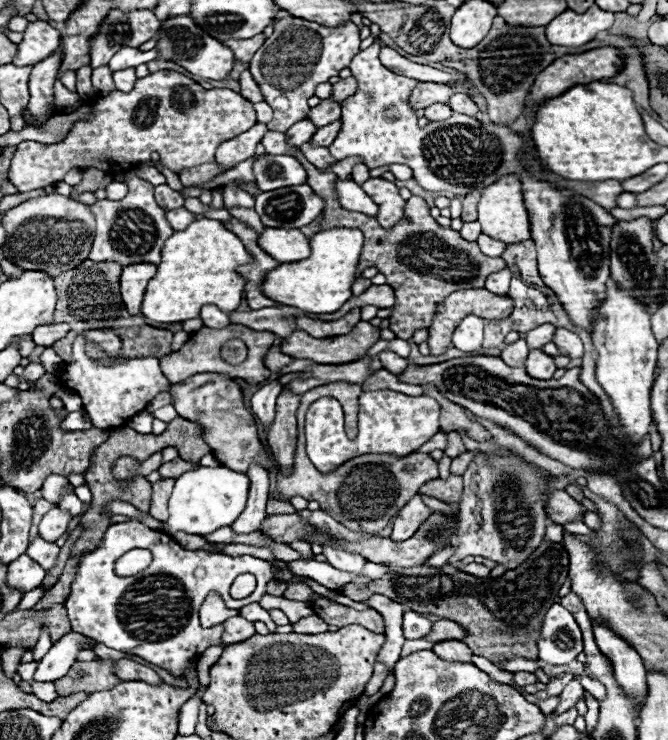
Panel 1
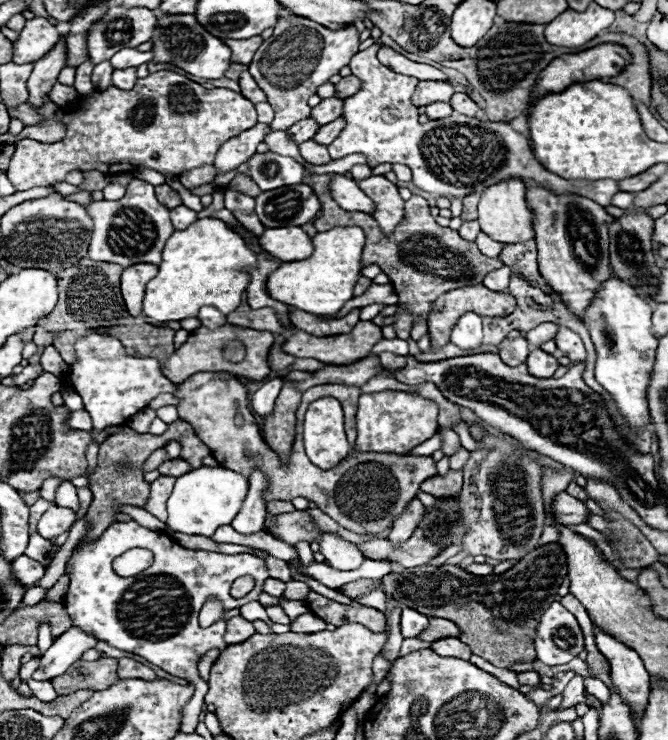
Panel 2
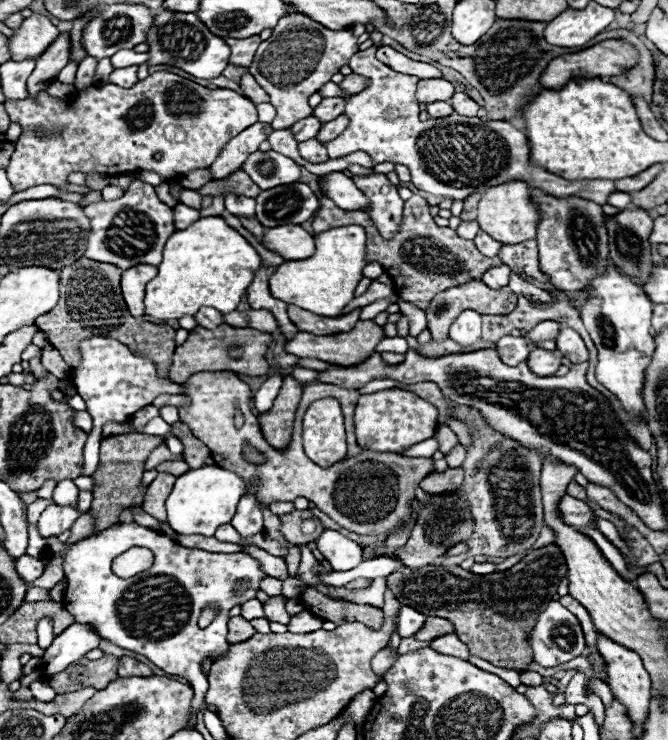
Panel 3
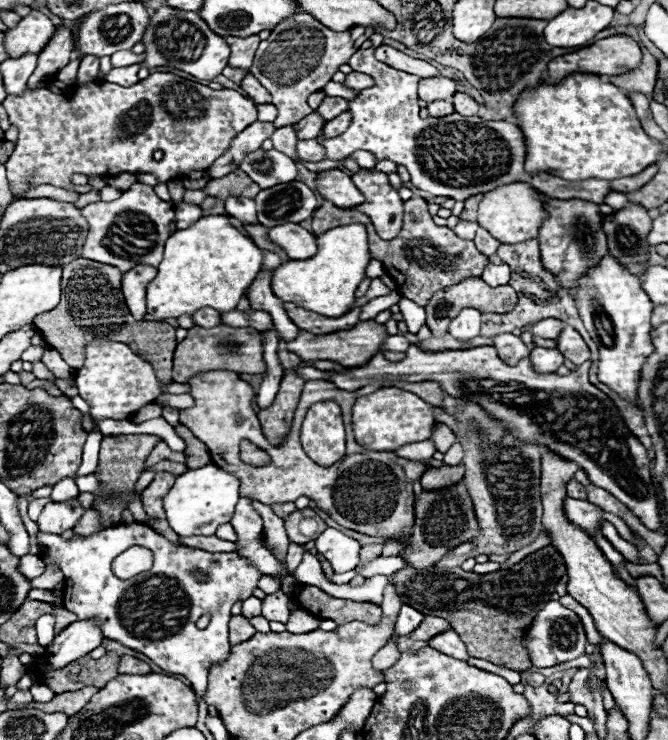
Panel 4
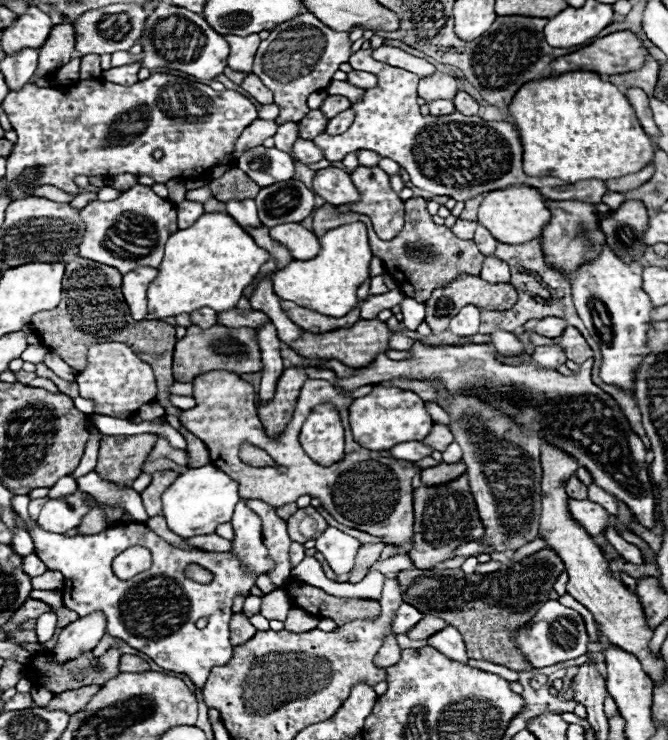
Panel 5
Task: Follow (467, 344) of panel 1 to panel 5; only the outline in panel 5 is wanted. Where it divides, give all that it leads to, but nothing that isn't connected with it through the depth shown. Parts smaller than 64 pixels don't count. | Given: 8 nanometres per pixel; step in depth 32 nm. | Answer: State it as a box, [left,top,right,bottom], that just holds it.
[450,304,480,336]

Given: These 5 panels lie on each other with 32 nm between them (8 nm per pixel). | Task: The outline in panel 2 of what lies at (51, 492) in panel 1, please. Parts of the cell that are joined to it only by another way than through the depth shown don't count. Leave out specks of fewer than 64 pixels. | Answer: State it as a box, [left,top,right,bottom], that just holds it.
[40,478,60,500]

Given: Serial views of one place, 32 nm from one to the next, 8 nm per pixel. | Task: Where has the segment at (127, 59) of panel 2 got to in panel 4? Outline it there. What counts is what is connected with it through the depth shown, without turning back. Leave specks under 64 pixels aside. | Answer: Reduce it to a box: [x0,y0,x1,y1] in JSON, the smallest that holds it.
[112,50,144,68]

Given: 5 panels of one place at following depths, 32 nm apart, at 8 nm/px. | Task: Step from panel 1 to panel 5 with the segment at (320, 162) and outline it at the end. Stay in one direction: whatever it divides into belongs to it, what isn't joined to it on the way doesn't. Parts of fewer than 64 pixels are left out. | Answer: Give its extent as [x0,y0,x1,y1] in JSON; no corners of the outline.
[290,138,324,164]

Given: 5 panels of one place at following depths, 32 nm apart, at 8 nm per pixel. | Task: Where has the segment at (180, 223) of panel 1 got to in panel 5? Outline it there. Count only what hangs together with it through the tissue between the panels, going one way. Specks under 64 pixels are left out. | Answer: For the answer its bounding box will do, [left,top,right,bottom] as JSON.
[178,200,204,228]

